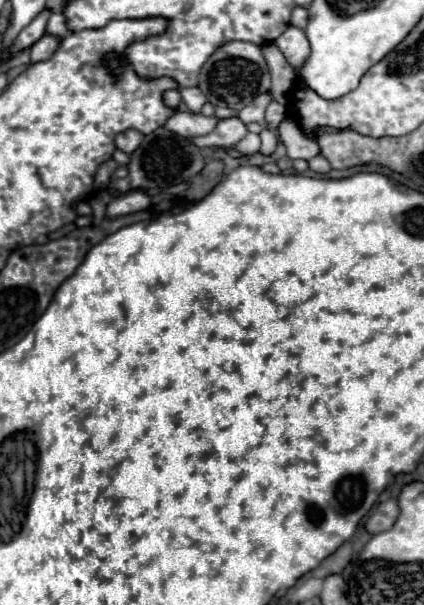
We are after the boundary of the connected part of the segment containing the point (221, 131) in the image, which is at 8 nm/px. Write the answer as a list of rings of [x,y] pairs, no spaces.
[[[231,116],[231,118],[219,120],[217,128],[211,134],[197,138],[197,144],[201,148],[209,148],[209,146],[227,146],[229,148],[229,146],[237,144],[245,134],[247,134],[245,124],[237,116]]]

